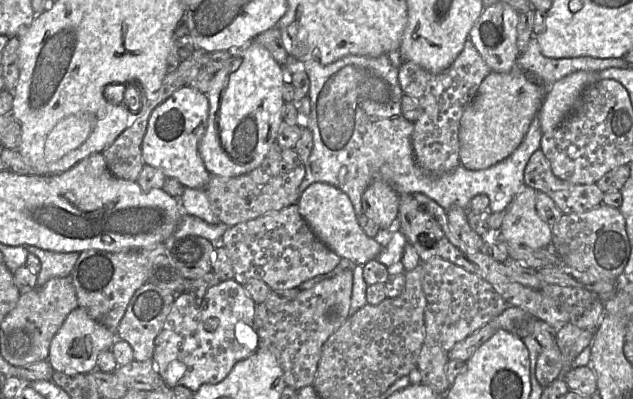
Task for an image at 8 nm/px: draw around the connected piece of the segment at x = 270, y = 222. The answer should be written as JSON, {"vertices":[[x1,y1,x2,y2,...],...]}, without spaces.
{"vertices":[[297,204,229,227,222,237,221,244,228,251,235,274,234,280,237,283,243,286,252,279,258,279,267,284,272,291,297,288,309,279,332,271,341,260,340,256,315,235,301,216]]}

